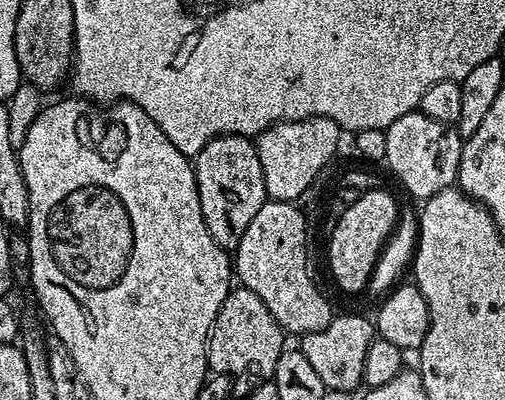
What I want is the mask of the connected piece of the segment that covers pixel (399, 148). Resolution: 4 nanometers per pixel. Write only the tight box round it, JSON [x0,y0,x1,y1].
[385,110,464,201]

